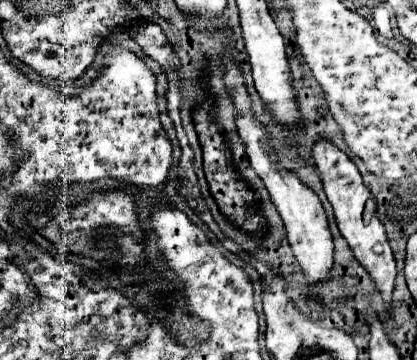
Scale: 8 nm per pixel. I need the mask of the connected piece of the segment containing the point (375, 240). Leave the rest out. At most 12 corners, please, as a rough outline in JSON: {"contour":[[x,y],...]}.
{"contour":[[317,138],[339,232],[391,304],[395,258],[351,158]]}

